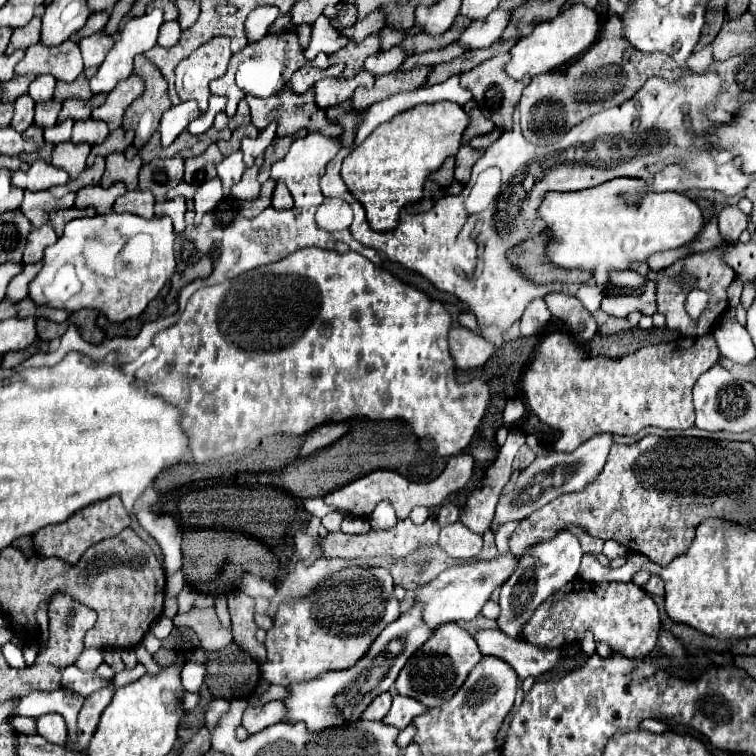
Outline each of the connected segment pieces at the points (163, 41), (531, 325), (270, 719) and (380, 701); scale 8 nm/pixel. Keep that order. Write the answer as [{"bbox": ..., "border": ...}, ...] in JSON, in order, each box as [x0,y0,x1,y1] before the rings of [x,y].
[{"bbox":[157,21,181,47],"border":[[[177,21],[163,23],[161,31],[159,31],[159,41],[157,43],[161,47],[173,47],[179,41],[179,35],[181,35],[181,27],[179,27]]]},{"bbox":[521,299,551,335],"border":[[[535,299],[529,303],[521,317],[521,333],[523,335],[541,335],[551,321],[551,313],[543,299]]]},{"bbox":[241,701,289,733],"border":[[[269,701],[269,703],[259,705],[259,707],[249,705],[243,713],[243,723],[241,725],[249,733],[257,733],[257,731],[263,731],[265,727],[269,727],[273,723],[285,721],[287,713],[289,713],[289,709],[285,707],[283,701]]]},{"bbox":[361,693,391,721],"border":[[[381,693],[381,697],[377,697],[377,701],[373,701],[373,705],[369,705],[369,709],[365,709],[361,719],[381,721],[389,713],[389,709],[391,709],[391,693]]]}]

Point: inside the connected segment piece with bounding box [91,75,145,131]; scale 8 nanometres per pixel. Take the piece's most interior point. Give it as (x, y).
(126, 92)

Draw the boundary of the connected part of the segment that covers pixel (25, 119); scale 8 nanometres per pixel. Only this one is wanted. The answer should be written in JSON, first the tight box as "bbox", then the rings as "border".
{"bbox":[11,95,35,133],"border":[[[21,95],[15,101],[15,115],[13,115],[13,121],[11,121],[11,127],[15,131],[23,133],[33,123],[33,107],[35,107],[35,101],[29,95]]]}

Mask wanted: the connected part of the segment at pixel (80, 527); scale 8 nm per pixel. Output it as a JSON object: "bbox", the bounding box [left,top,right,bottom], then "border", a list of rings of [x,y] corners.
{"bbox":[35,497,129,563],"border":[[[109,497],[109,501],[101,501],[101,505],[93,505],[93,509],[83,509],[81,513],[73,513],[69,521],[61,525],[49,525],[35,533],[35,547],[43,557],[61,557],[67,563],[77,563],[79,557],[95,543],[115,537],[119,531],[129,527],[129,513],[123,509],[117,497]]]}

